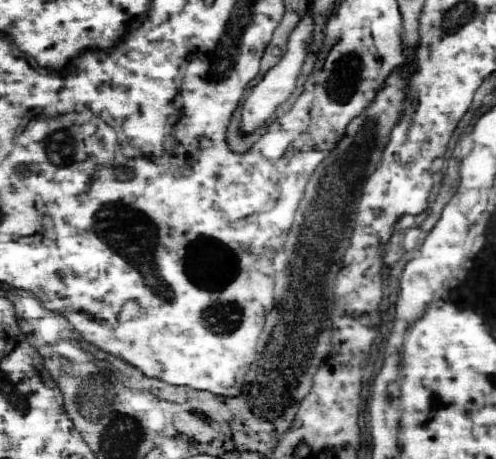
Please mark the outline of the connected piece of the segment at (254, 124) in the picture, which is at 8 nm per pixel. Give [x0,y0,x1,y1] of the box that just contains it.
[242,19,312,133]

